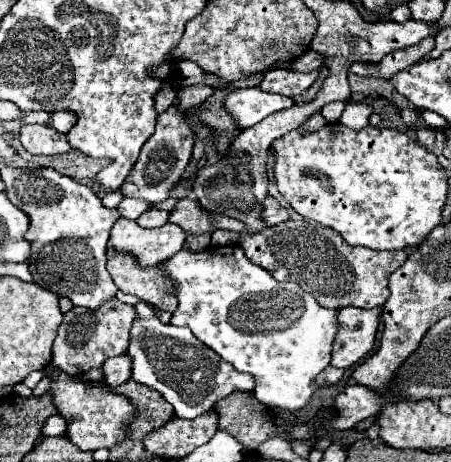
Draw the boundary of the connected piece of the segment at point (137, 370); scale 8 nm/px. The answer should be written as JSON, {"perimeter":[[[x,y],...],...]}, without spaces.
{"perimeter":[[[147,303],[137,305],[137,311],[139,321],[133,325],[131,345],[127,349],[127,355],[133,357],[131,379],[159,391],[175,407],[177,417],[195,419],[235,391],[253,391],[255,381],[251,375],[235,371],[213,349],[199,343],[189,329],[161,323]]]}

